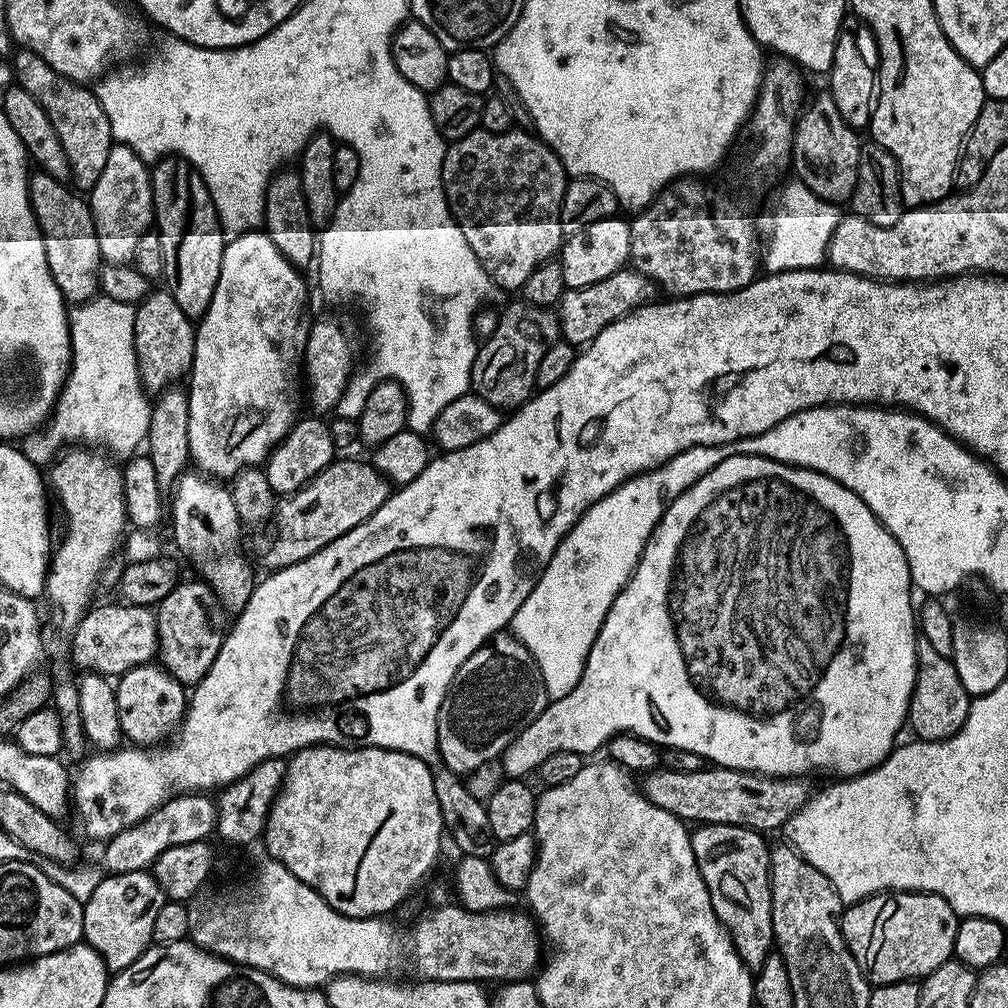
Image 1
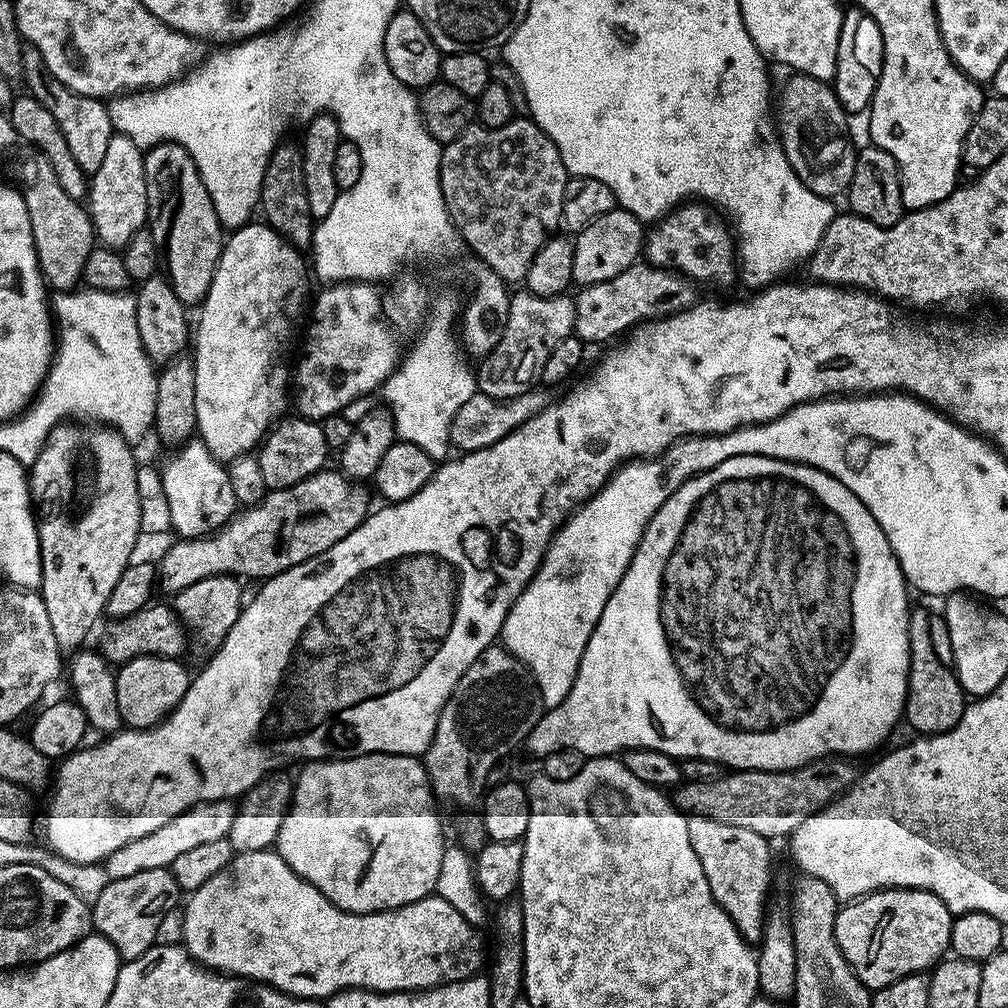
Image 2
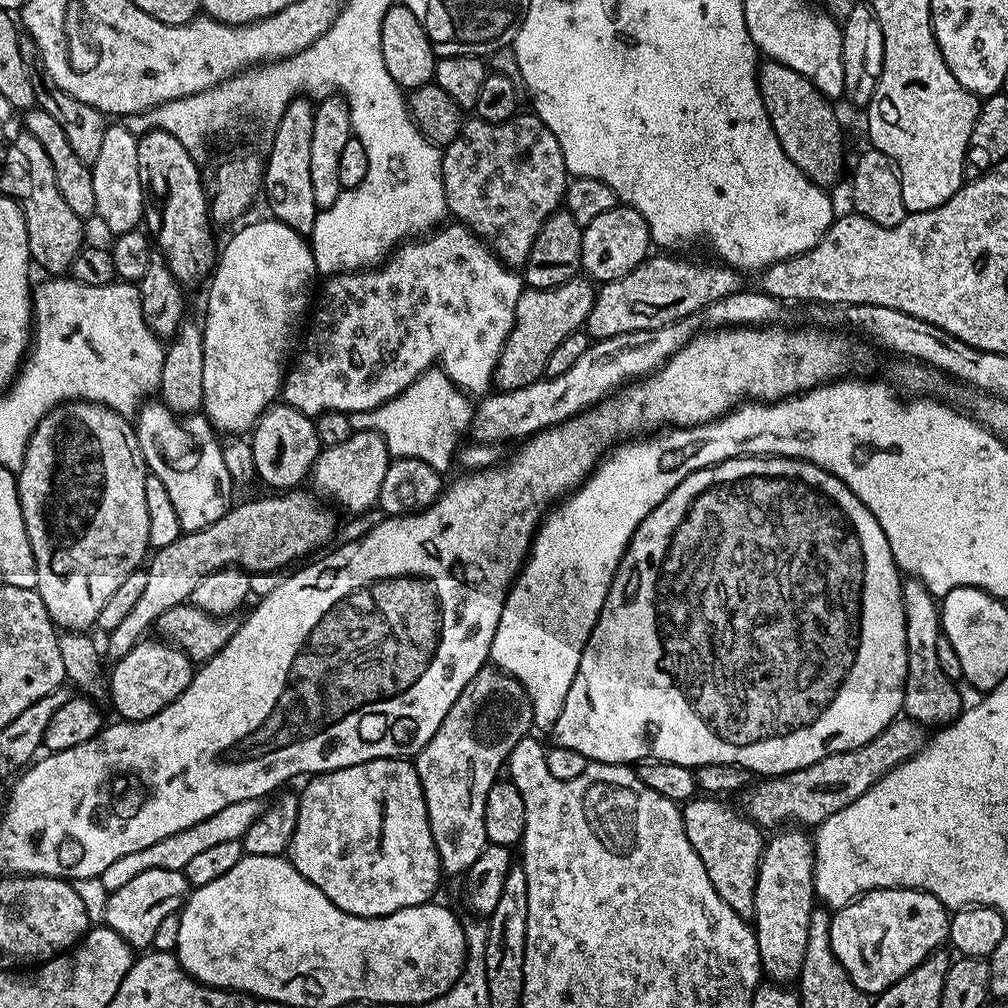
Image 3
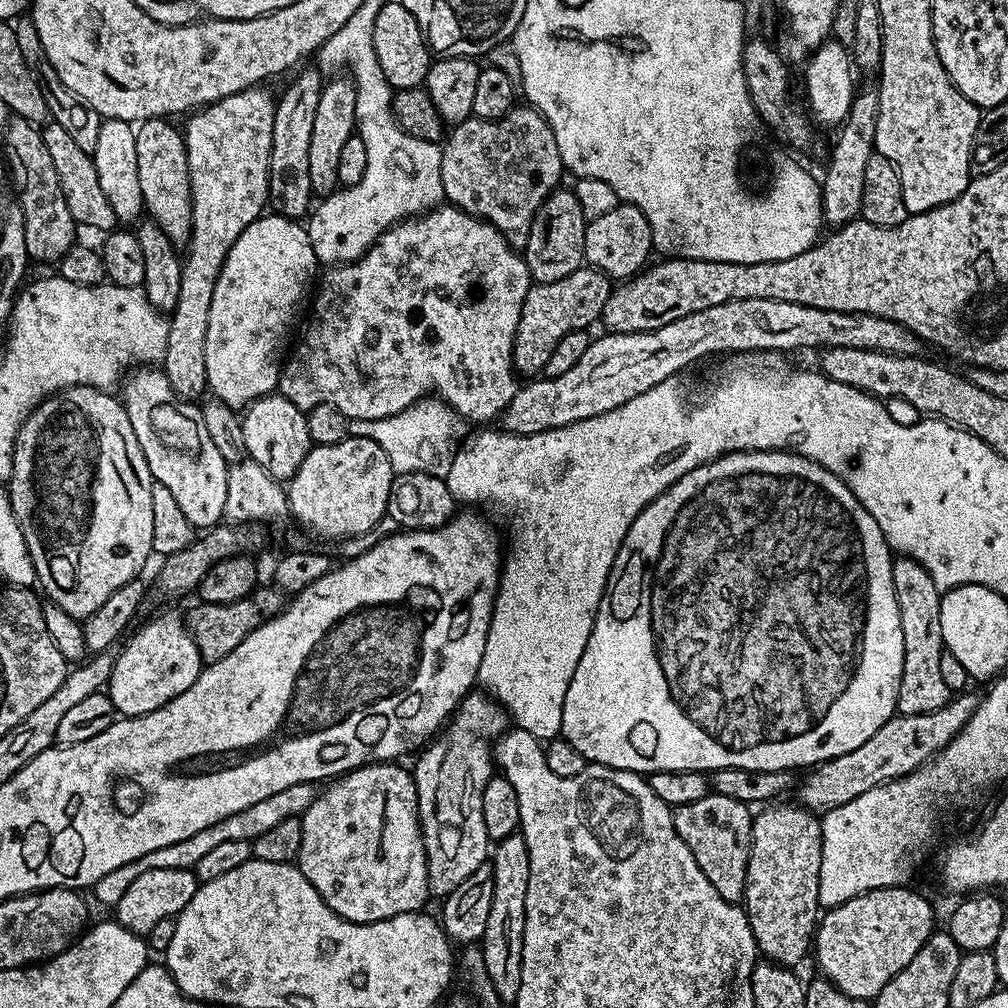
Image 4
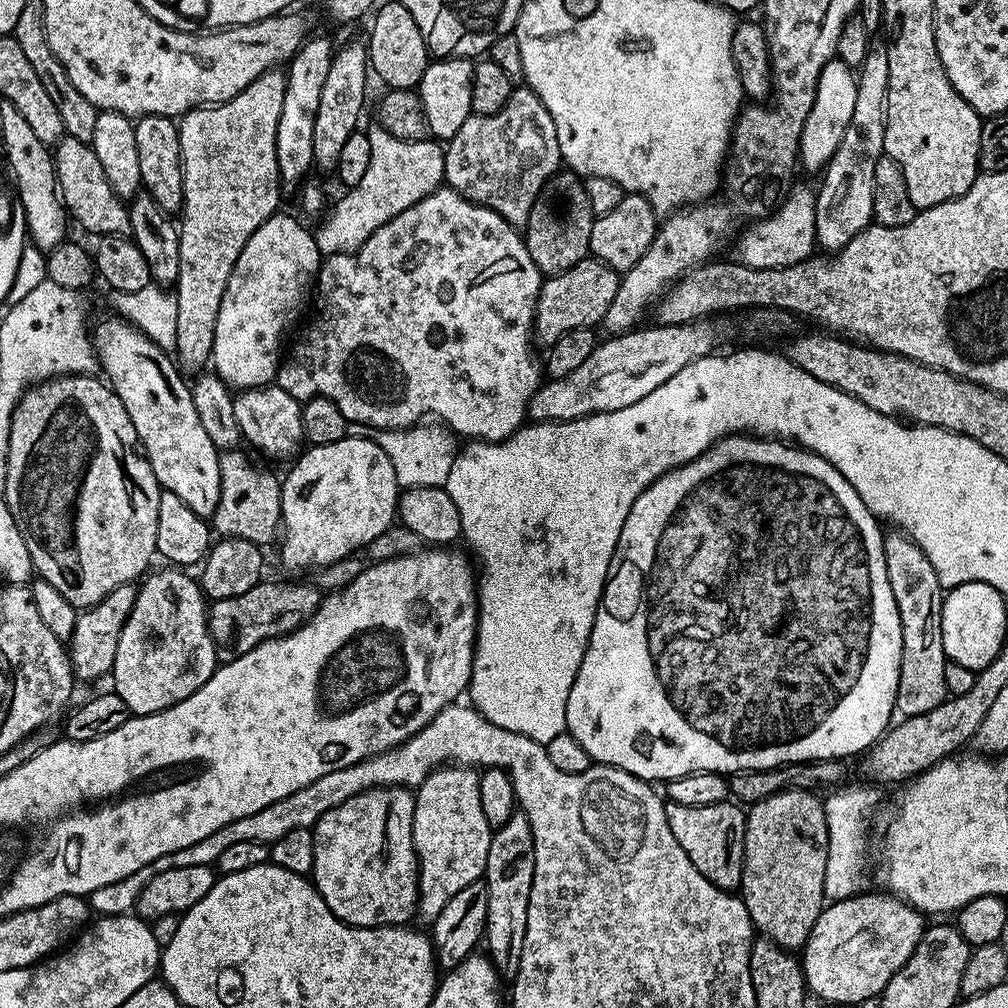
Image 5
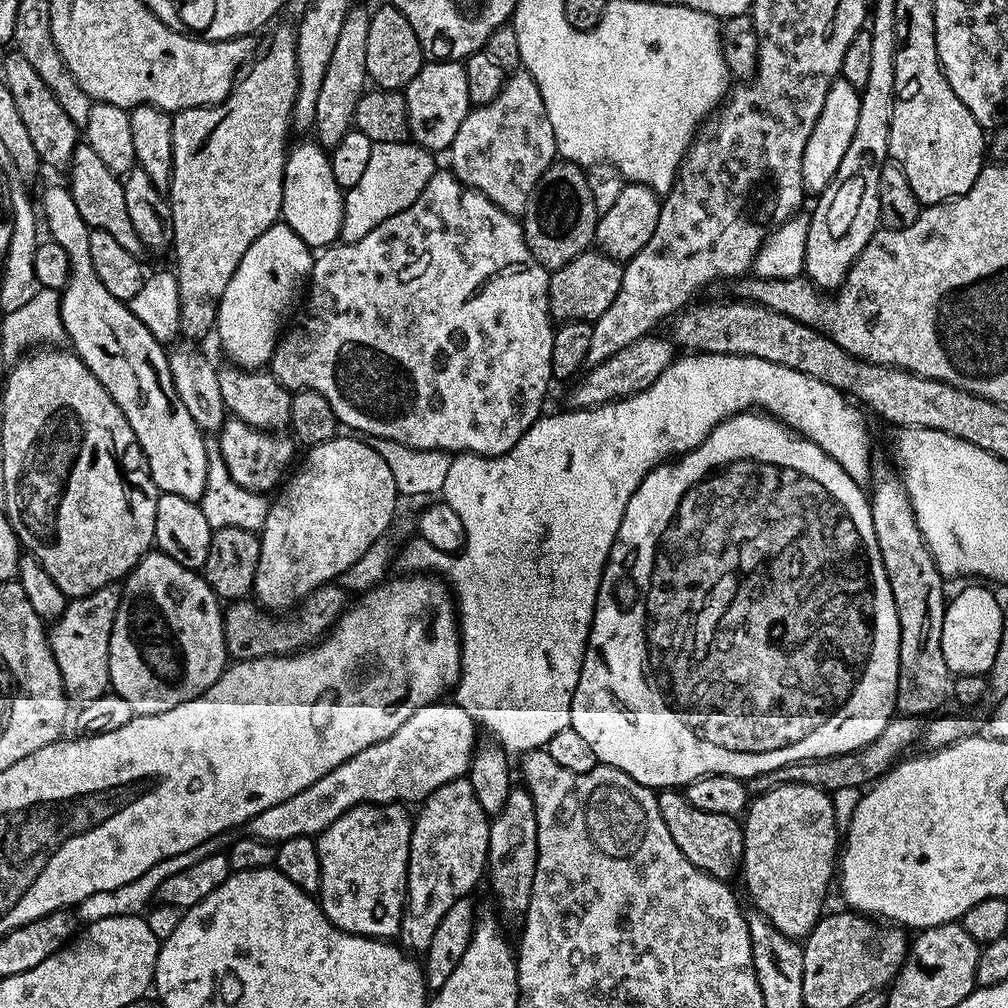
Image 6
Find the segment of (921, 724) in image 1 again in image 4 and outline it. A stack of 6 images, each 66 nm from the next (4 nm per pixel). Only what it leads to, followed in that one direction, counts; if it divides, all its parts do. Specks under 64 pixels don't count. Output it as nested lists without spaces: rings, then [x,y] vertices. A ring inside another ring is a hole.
[[[900,556],[892,561],[892,577],[894,578],[894,594],[898,598],[900,611],[900,629],[904,643],[904,669],[898,686],[897,713],[930,714],[930,710],[938,710],[946,706],[950,699],[950,691],[942,682],[939,670],[939,659],[945,646],[942,638],[942,625],[939,618],[941,593],[934,586],[934,578],[922,570],[918,562],[909,556]]]

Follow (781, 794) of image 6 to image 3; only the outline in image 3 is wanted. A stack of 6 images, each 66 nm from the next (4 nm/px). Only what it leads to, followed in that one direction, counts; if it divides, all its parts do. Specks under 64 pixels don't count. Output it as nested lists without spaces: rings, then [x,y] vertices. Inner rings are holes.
[[[792,826],[767,837],[754,886],[750,920],[758,942],[760,967],[771,983],[781,986],[799,981],[802,962],[806,958],[806,942],[814,926],[812,907],[818,904],[813,837],[804,832],[807,831]]]

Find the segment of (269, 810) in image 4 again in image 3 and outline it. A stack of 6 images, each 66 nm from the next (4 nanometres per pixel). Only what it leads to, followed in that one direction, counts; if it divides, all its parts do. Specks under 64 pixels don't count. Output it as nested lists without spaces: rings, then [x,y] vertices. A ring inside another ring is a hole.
[[[247,800],[246,802],[234,802],[234,806],[226,806],[218,810],[218,814],[210,814],[202,822],[182,830],[178,834],[170,834],[170,838],[162,838],[162,842],[154,842],[154,846],[146,846],[146,850],[134,850],[134,854],[125,854],[118,858],[118,862],[106,866],[98,877],[98,884],[104,887],[105,893],[118,890],[118,886],[126,886],[136,875],[142,874],[142,870],[183,870],[186,862],[193,860],[201,850],[221,842],[243,841],[246,830],[260,817],[262,804],[260,800]]]

